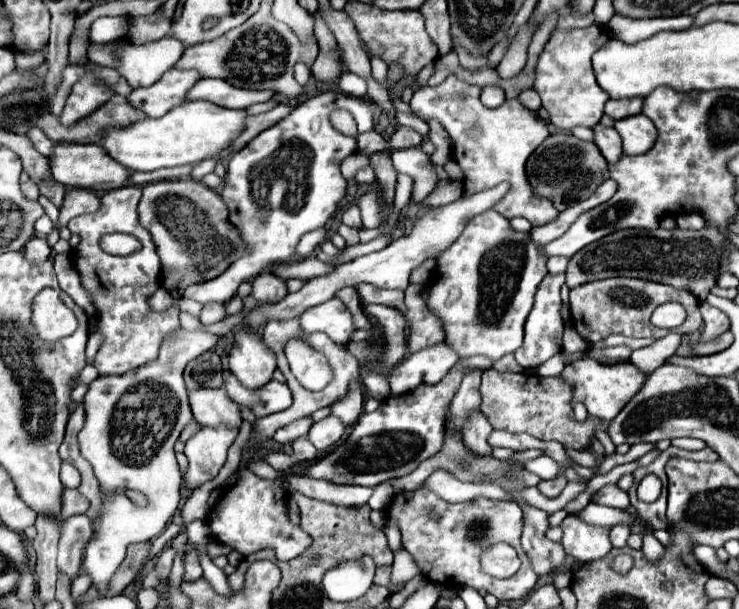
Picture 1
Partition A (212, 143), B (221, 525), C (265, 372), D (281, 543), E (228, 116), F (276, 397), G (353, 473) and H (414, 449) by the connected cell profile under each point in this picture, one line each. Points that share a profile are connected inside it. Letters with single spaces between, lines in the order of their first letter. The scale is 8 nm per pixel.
A E
B D
C
F
G H

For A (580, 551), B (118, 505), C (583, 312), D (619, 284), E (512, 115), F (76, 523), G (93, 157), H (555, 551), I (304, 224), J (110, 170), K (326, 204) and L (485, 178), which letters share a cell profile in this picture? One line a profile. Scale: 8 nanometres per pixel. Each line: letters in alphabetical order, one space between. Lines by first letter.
A
B
C D
E L
F
G J
H
I K

